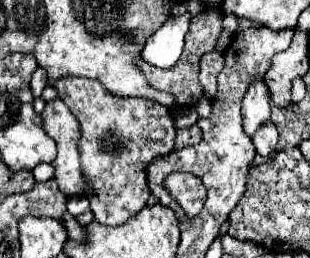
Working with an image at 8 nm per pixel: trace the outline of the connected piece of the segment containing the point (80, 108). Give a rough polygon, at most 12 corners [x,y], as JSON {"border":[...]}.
{"border":[[91,78],[53,88],[79,120],[99,224],[151,194],[145,164],[173,150],[165,106]]}

